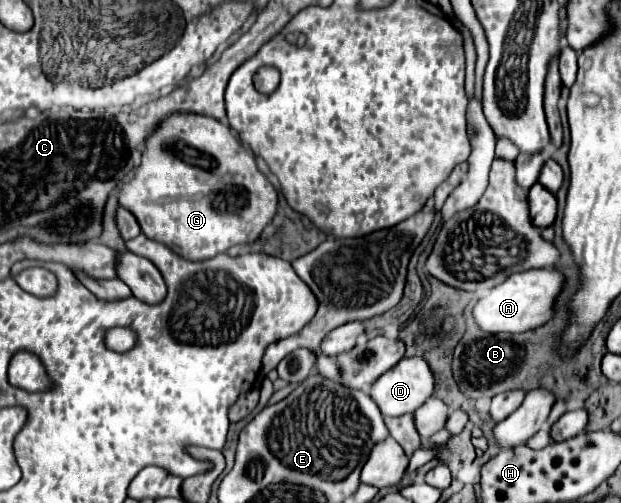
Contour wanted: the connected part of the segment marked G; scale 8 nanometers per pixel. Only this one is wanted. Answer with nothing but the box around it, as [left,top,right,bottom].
[118,112,278,260]

